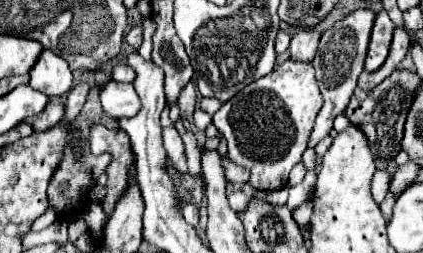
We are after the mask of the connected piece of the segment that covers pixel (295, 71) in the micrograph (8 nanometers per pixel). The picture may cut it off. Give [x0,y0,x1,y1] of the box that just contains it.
[213,59,321,191]

